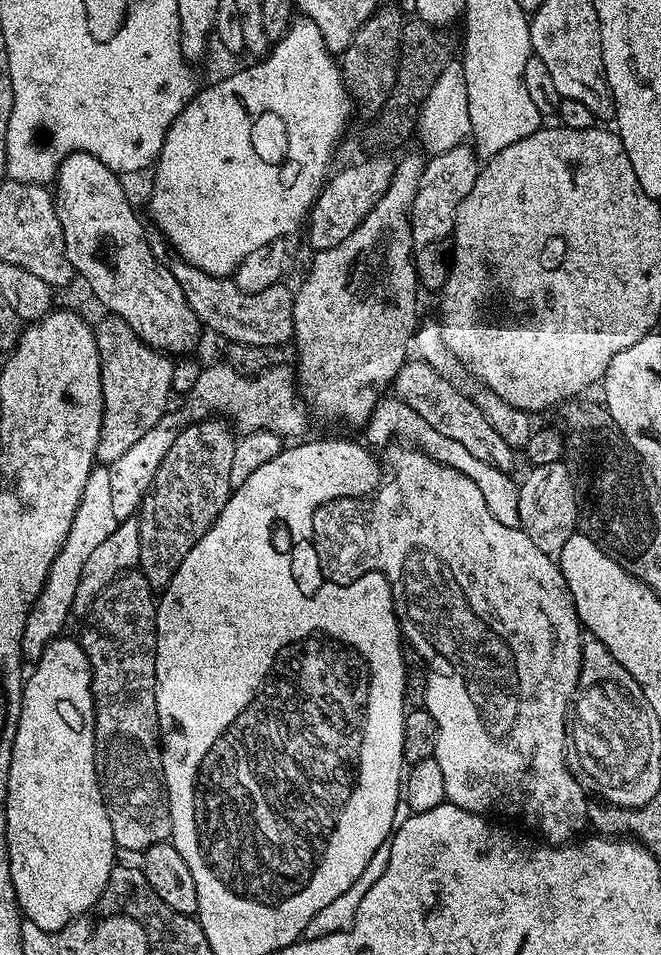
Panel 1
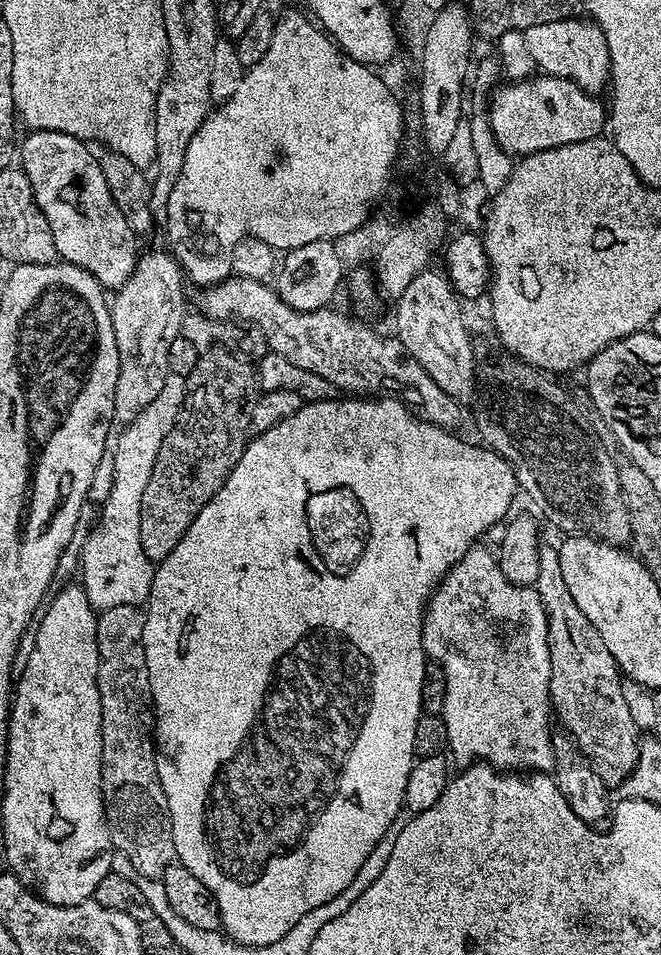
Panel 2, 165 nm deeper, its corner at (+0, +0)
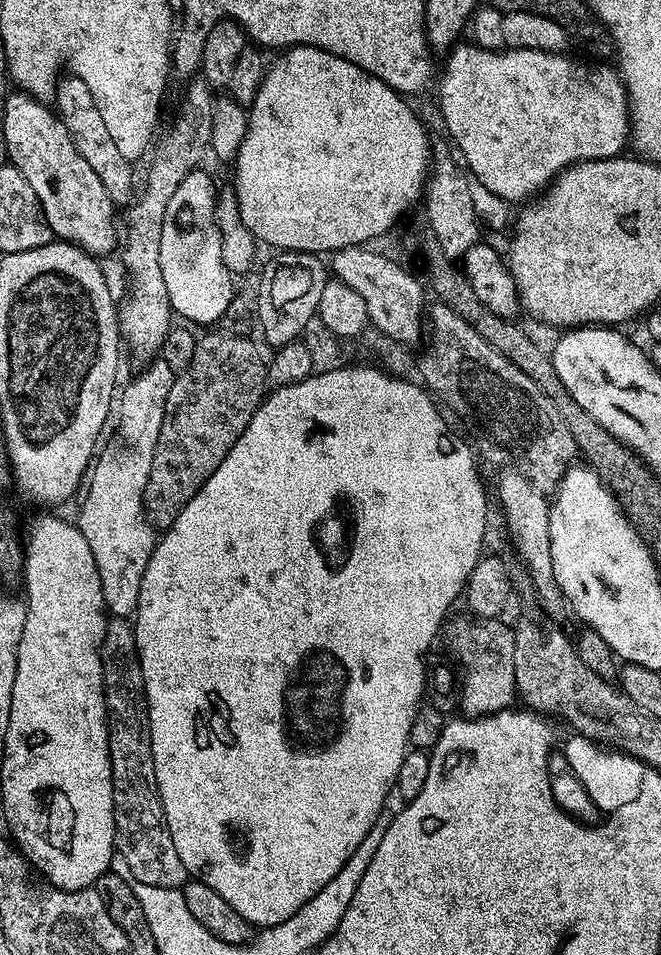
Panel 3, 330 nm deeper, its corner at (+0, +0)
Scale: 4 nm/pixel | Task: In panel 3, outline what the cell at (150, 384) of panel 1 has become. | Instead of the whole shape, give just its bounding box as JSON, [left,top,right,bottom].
[118,78,213,362]

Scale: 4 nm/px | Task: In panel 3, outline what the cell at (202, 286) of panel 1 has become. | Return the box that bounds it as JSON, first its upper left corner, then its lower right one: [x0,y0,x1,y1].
[54,74,134,206]

